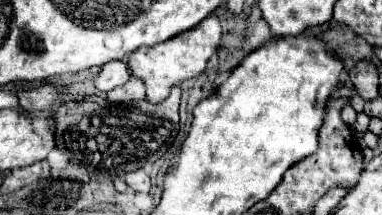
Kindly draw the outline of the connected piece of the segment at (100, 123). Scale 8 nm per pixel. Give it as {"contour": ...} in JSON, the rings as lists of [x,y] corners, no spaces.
{"contour":[[[173,87],[171,95],[163,103],[149,103],[149,101],[137,101],[131,107],[115,105],[111,107],[107,101],[95,97],[81,99],[81,101],[69,101],[57,109],[57,149],[63,151],[73,163],[83,163],[83,167],[89,173],[107,173],[111,177],[121,177],[133,169],[141,169],[145,163],[155,163],[167,149],[173,145],[177,133],[179,133],[179,101],[181,101],[181,87]]]}

